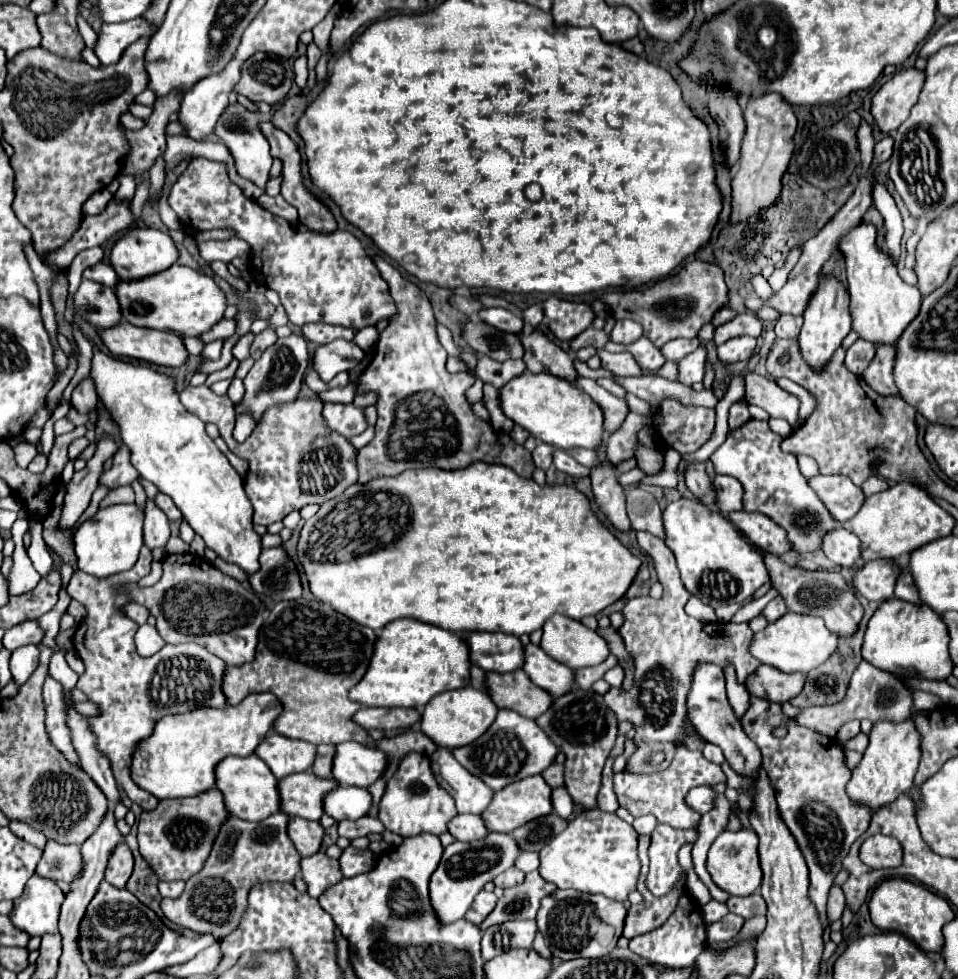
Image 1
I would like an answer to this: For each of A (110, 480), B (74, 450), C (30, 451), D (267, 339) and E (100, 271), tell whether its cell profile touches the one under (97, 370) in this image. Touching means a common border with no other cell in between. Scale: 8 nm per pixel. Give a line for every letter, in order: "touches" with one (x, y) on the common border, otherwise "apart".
A: touches (130, 459)
B: apart
C: apart
D: apart
E: apart

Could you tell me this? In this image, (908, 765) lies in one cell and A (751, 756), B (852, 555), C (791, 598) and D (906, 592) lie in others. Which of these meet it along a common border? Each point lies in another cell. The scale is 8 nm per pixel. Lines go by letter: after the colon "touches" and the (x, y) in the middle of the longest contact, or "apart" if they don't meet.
A: apart
B: apart
C: apart
D: apart

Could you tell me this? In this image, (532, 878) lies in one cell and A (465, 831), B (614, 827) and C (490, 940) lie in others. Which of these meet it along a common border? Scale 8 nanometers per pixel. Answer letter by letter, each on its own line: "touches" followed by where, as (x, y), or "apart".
A: apart
B: touches (545, 879)
C: touches (508, 921)

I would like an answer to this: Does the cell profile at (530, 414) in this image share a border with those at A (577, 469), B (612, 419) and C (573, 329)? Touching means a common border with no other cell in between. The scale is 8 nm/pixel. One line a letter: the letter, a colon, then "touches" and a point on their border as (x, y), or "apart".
A: touches (560, 448)
B: touches (596, 404)
C: apart

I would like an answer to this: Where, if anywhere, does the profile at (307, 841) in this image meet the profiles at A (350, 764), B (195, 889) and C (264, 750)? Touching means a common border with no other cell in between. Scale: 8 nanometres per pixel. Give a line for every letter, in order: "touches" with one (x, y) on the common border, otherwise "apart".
A: apart
B: touches (291, 839)
C: apart

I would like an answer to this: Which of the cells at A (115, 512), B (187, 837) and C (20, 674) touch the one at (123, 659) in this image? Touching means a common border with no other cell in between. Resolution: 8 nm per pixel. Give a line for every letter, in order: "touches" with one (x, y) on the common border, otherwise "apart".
A: touches (115, 574)
B: touches (152, 808)
C: apart

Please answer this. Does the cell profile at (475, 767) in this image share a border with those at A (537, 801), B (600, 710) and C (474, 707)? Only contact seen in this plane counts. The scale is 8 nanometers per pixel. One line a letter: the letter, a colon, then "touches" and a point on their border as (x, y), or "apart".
A: touches (517, 780)
B: touches (546, 734)
C: touches (480, 735)

